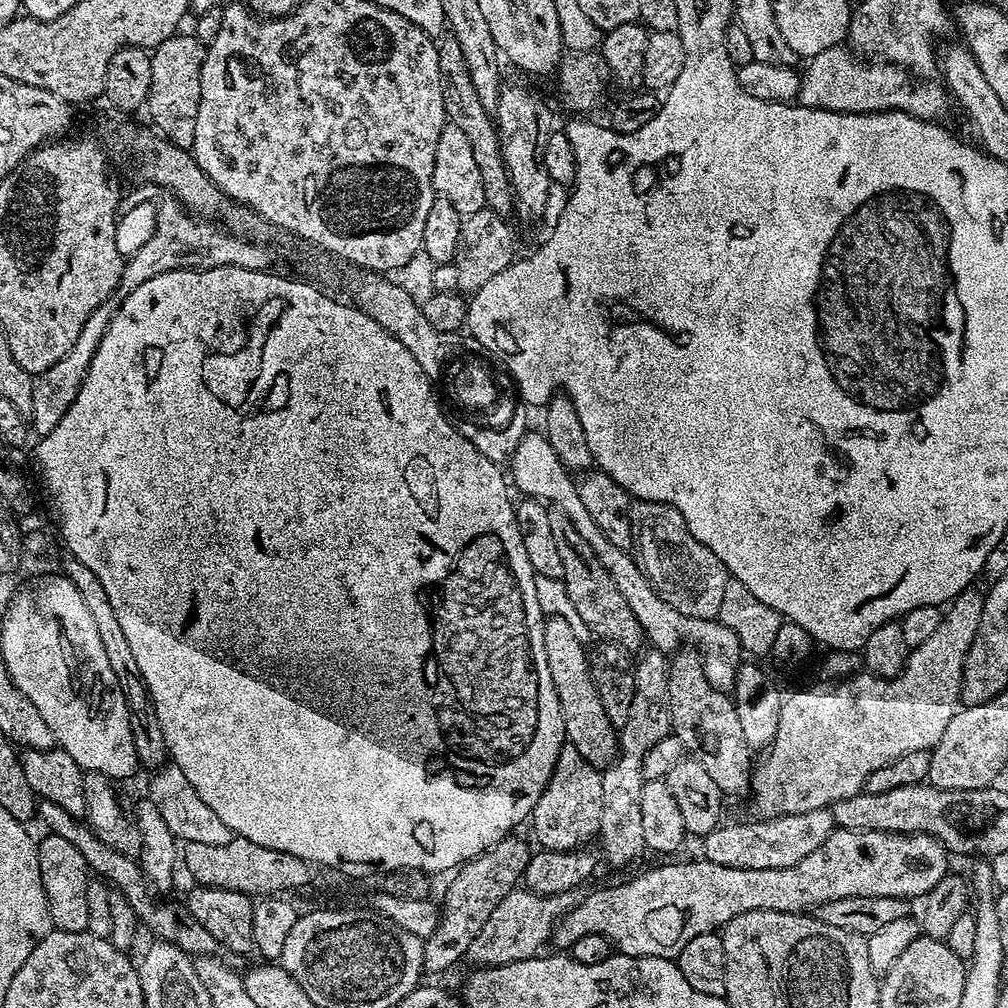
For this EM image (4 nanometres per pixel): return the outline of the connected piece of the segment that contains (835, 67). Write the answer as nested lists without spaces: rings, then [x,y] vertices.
[[[837,46],[830,50],[822,50],[822,54],[811,57],[807,61],[808,69],[803,69],[800,78],[799,107],[817,108],[818,110],[830,110],[831,112],[849,112],[850,114],[862,114],[863,112],[908,112],[911,116],[917,116],[919,120],[935,121],[936,116],[944,112],[944,96],[946,88],[943,83],[928,80],[932,78],[916,78],[908,69],[899,64],[887,62],[869,62],[861,58],[855,51],[844,46]]]

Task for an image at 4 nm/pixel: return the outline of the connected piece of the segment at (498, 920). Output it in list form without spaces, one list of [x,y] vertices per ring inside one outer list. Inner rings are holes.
[[[517,890],[506,894],[506,898],[494,906],[494,914],[486,918],[486,926],[478,930],[478,938],[470,942],[467,963],[480,968],[497,968],[510,962],[529,960],[543,949],[540,947],[544,943],[547,945],[551,941],[556,925],[577,903],[577,897],[571,892],[557,896],[539,896],[536,892]]]

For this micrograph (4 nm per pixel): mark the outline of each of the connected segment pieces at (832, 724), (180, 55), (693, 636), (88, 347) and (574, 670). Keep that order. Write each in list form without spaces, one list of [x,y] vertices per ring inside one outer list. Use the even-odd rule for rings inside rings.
[[[973,586],[967,588],[964,592],[958,593],[955,600],[951,601],[950,607],[940,617],[938,630],[934,630],[931,638],[926,638],[922,646],[911,649],[908,653],[908,661],[904,663],[904,668],[894,677],[874,676],[871,672],[864,670],[859,674],[853,674],[847,678],[841,679],[833,688],[804,688],[801,692],[796,692],[793,696],[790,694],[784,696],[784,705],[782,706],[782,718],[778,718],[778,734],[774,736],[774,742],[766,750],[764,761],[757,763],[752,769],[752,786],[750,789],[750,801],[757,817],[771,818],[774,816],[789,816],[790,814],[806,814],[810,810],[819,808],[831,809],[832,805],[837,804],[844,798],[857,796],[865,791],[868,783],[868,776],[874,774],[874,770],[882,770],[890,762],[910,754],[914,750],[930,750],[942,738],[942,733],[946,731],[946,726],[950,718],[954,718],[956,709],[961,707],[960,687],[964,677],[964,659],[974,642],[974,634],[978,634],[978,622],[982,622],[982,610],[984,609],[983,591],[979,592],[979,587]]]
[[[192,34],[171,36],[151,49],[150,94],[146,113],[152,119],[151,127],[175,148],[188,150],[194,142],[194,122],[198,122],[198,102],[202,98],[204,50],[205,45]]]
[[[528,430],[522,436],[521,444],[511,456],[510,465],[512,465],[510,480],[515,491],[517,488],[518,491],[524,492],[520,494],[525,497],[550,502],[552,508],[562,510],[570,518],[570,522],[574,522],[578,534],[582,534],[582,538],[590,542],[594,554],[598,554],[598,562],[606,566],[606,574],[614,578],[614,586],[618,586],[622,598],[626,598],[630,610],[634,610],[634,618],[638,618],[638,626],[642,626],[651,647],[658,649],[659,652],[672,654],[681,646],[691,646],[700,656],[700,665],[710,686],[714,686],[719,692],[731,693],[735,689],[738,670],[746,656],[738,642],[738,634],[734,634],[734,630],[720,623],[719,619],[690,618],[686,614],[678,614],[678,610],[674,610],[670,602],[662,602],[662,598],[654,590],[654,586],[650,586],[646,574],[640,569],[640,562],[635,555],[631,551],[618,550],[618,546],[614,546],[614,542],[610,542],[610,538],[602,534],[598,522],[590,518],[582,498],[578,498],[577,481],[573,473],[560,461],[558,454],[554,454],[554,446],[550,446],[543,431]]]
[[[111,303],[98,306],[98,310],[94,310],[94,314],[90,314],[90,318],[86,318],[86,326],[82,326],[82,330],[78,333],[78,342],[74,342],[74,346],[70,346],[70,350],[66,350],[65,356],[58,358],[58,362],[54,362],[54,366],[50,366],[50,370],[35,373],[32,381],[34,406],[30,417],[30,428],[37,437],[50,434],[50,430],[54,430],[54,426],[58,426],[58,422],[62,422],[66,410],[70,410],[70,406],[74,406],[74,398],[78,398],[78,390],[82,386],[82,382],[86,378],[86,370],[90,370],[90,362],[94,358],[94,350],[98,350],[98,342],[102,342],[102,336],[106,334],[108,321],[111,320],[113,311]]]
[[[551,615],[545,619],[542,630],[542,646],[546,646],[546,666],[550,666],[550,682],[554,682],[554,690],[558,694],[567,743],[572,744],[574,750],[578,750],[578,754],[582,754],[582,758],[586,758],[586,762],[603,770],[616,758],[618,728],[617,725],[610,722],[610,718],[606,718],[606,710],[602,710],[602,698],[598,698],[598,690],[594,686],[592,677],[589,649],[587,647],[584,649],[584,644],[580,641],[579,634],[576,633],[577,625],[571,619],[569,620],[564,616]]]

